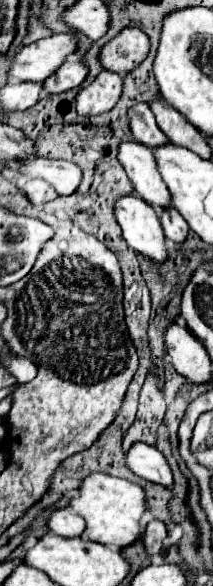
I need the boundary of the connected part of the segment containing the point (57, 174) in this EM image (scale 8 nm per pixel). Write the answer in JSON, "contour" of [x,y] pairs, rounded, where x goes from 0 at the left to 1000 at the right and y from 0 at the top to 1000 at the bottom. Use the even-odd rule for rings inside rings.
{"contour":[[[160,270],[160,276],[122,276],[122,283],[85,283],[85,300],[131,294],[160,304],[225,307],[272,331],[319,334],[347,331],[385,311],[385,290],[347,276],[310,273],[216,273]]]}

